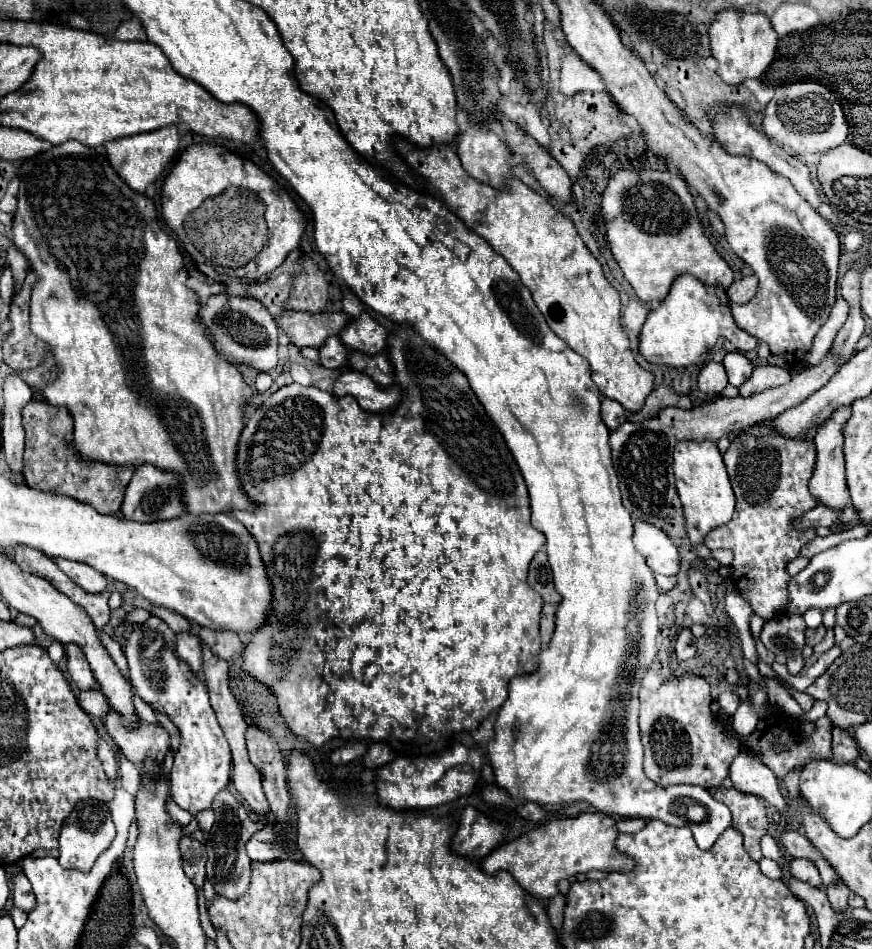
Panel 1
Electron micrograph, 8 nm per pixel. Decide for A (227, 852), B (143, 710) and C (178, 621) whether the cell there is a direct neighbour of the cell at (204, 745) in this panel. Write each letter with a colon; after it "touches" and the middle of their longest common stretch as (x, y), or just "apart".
A: touches (217, 795)
B: touches (142, 698)
C: touches (165, 622)

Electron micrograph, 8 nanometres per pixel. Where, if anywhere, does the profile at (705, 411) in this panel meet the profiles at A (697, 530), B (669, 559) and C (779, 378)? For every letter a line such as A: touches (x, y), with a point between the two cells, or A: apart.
A: touches (672, 456)
B: touches (648, 522)
C: touches (766, 388)

